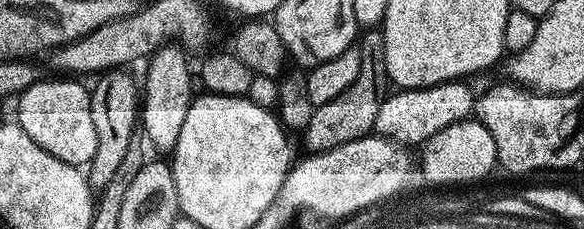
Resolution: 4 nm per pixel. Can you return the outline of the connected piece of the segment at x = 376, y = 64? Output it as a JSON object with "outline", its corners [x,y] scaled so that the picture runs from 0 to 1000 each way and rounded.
{"outline":[[[639,118],[620,140],[615,162],[618,288],[615,345],[567,450],[541,463],[533,502],[533,537],[519,568],[522,633],[531,672],[558,668],[587,624],[601,624],[616,598],[630,598],[644,568],[649,467],[658,450],[670,389],[670,358],[659,288],[659,153],[651,122]]]}

